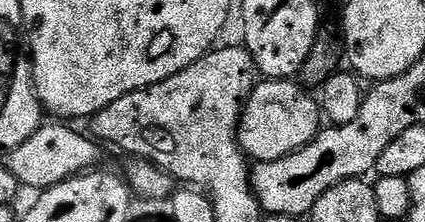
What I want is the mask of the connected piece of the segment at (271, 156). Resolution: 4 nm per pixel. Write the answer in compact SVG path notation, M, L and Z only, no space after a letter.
M296 80L257 81L252 95L244 103L236 129L236 140L253 163L276 162L316 139L322 129L322 107L307 93L311 94Z

